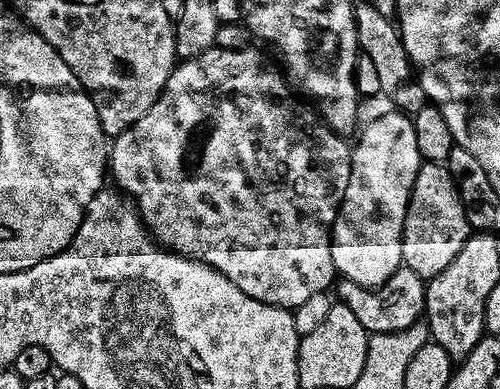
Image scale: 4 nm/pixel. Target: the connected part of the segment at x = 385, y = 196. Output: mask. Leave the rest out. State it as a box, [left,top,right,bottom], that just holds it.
[332,110,422,289]

